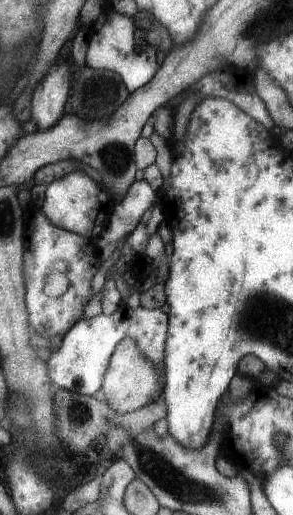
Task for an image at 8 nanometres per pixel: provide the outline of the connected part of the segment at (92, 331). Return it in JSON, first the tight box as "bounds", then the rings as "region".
{"bounds":[47,303,169,395],"region":[[[122,303],[113,314],[97,315],[92,318],[81,318],[71,326],[61,346],[53,353],[47,353],[49,380],[59,386],[81,395],[98,395],[101,382],[109,366],[109,360],[116,344],[126,336],[136,338],[141,354],[157,368],[161,374],[161,382],[165,384],[163,361],[165,358],[165,339],[168,337],[169,316],[161,308],[148,309],[141,305],[131,308]]]}

